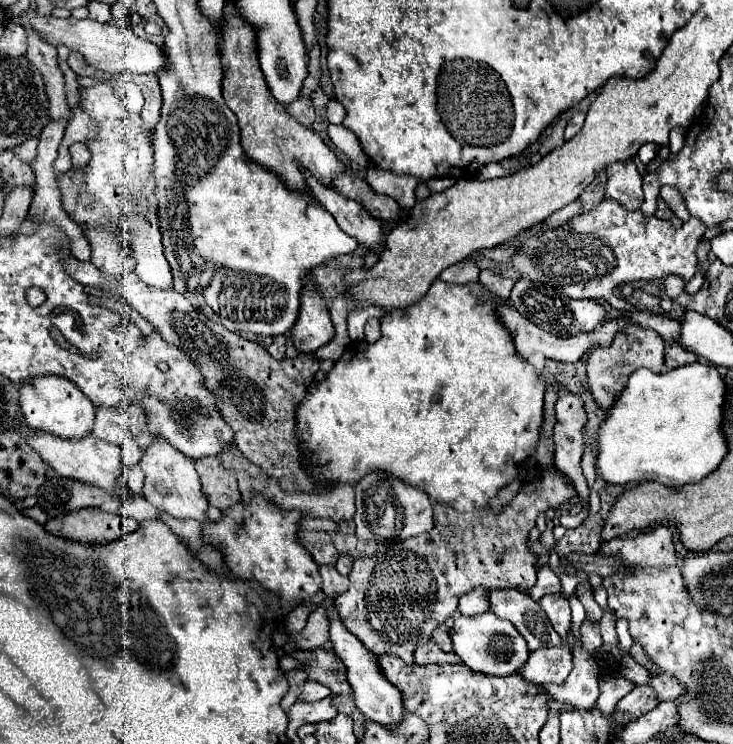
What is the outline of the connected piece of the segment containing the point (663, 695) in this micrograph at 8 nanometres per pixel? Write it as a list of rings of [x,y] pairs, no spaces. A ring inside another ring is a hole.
[[[662,673],[658,677],[650,679],[650,685],[654,687],[654,691],[658,693],[660,701],[670,701],[670,699],[678,699],[684,693],[682,683],[676,677],[670,677],[668,673]]]

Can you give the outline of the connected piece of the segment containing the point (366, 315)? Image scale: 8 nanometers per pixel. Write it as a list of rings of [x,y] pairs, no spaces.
[[[378,306],[356,309],[348,316],[348,333],[352,341],[364,340],[364,326],[371,318],[379,318],[385,315],[386,311]]]

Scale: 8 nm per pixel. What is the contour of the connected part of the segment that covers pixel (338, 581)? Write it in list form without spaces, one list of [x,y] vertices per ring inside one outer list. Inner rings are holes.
[[[322,565],[320,567],[320,575],[324,579],[322,583],[322,593],[326,593],[326,597],[334,597],[338,593],[344,593],[350,585],[348,577],[340,575],[332,565]]]

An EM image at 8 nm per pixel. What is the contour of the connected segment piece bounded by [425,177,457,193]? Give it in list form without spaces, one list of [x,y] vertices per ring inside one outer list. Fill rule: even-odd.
[[[438,177],[435,179],[430,179],[425,183],[429,183],[429,186],[431,187],[431,191],[433,193],[435,192],[440,192],[443,191],[449,187],[451,187],[452,185],[454,185],[454,183],[456,183],[456,179],[454,178],[449,178],[449,177]]]

